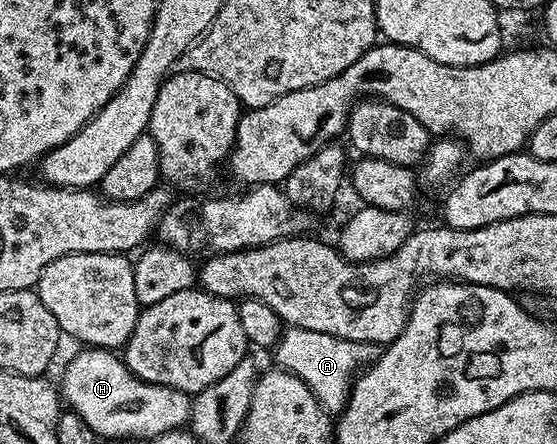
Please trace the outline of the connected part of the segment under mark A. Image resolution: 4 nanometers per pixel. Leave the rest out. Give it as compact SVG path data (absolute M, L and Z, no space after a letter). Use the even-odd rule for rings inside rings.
M286 327L275 347L276 363L285 371L295 374L315 394L315 398L330 414L340 413L349 401L355 377L379 355L376 344L351 342L335 338L331 334L319 334L319 330L303 330Z

